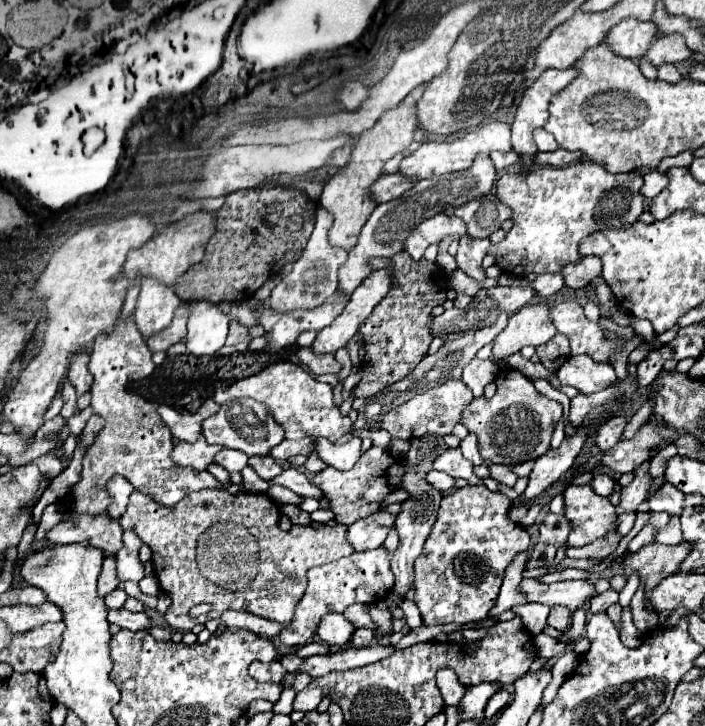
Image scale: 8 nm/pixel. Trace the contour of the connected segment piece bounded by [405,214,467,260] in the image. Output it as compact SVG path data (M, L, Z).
M437 214L433 218L423 220L409 232L409 236L405 240L405 250L411 254L413 260L419 260L431 244L437 244L447 236L461 238L465 234L467 234L467 228L463 224L463 220L459 220L457 216Z

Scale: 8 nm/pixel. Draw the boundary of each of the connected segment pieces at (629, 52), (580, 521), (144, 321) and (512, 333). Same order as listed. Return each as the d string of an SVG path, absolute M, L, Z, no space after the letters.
M623 20L607 34L607 46L615 48L615 54L625 58L643 56L655 36L659 34L655 22L641 22L641 20Z
M569 486L565 490L565 518L571 522L569 546L587 546L595 538L613 530L615 508L597 496L591 486Z
M143 280L137 308L133 312L135 324L143 338L167 328L171 324L175 308L179 306L179 296L173 288L159 284L157 280Z
M533 304L525 306L509 318L507 328L493 342L493 356L503 360L523 346L541 346L557 334L557 328L551 320L549 306Z

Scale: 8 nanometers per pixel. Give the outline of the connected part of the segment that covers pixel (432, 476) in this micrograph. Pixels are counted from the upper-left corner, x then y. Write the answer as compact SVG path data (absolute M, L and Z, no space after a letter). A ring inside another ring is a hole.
M437 470L429 472L429 474L425 476L425 480L427 480L435 490L439 490L441 494L445 494L447 490L451 490L453 484L455 484L455 480L453 480L451 476L447 476L445 472L437 472Z

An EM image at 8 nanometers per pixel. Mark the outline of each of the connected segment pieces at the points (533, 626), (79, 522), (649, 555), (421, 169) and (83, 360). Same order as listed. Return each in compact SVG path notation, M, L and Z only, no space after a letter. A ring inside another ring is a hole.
M526 603L523 606L515 606L511 608L517 616L523 618L523 624L525 628L531 632L531 634L541 634L547 626L547 616L549 616L549 606L543 606L539 603Z
M67 512L67 514L63 514L63 518L59 520L59 524L55 524L55 526L45 534L45 540L53 542L53 544L71 544L71 542L89 540L93 546L101 548L105 554L115 554L115 552L123 546L121 528L119 528L119 526L121 526L119 520L117 520L117 518L111 518L107 512L97 514L97 516Z
M689 542L679 546L663 546L663 544L649 544L643 546L637 554L623 554L623 576L631 576L633 572L639 574L639 582L645 592L645 608L655 610L651 606L651 592L665 580L667 576L679 570L679 564L689 554Z
M491 120L487 124L481 124L479 128L473 128L471 132L467 132L459 140L421 144L417 152L413 152L411 156L401 160L399 174L409 178L409 180L423 180L423 178L449 174L449 172L459 172L459 170L467 170L477 154L491 154L495 150L499 150L499 152L509 152L511 150L511 128L505 122Z
M79 352L77 356L73 356L71 366L69 366L67 378L73 382L73 386L77 390L77 396L85 394L91 388L91 384L93 384L93 376L87 370L87 362L89 362L89 354L87 352Z

